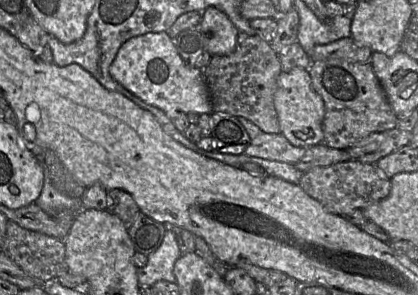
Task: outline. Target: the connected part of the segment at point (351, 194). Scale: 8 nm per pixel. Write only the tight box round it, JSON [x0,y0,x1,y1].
[299,159,391,216]

